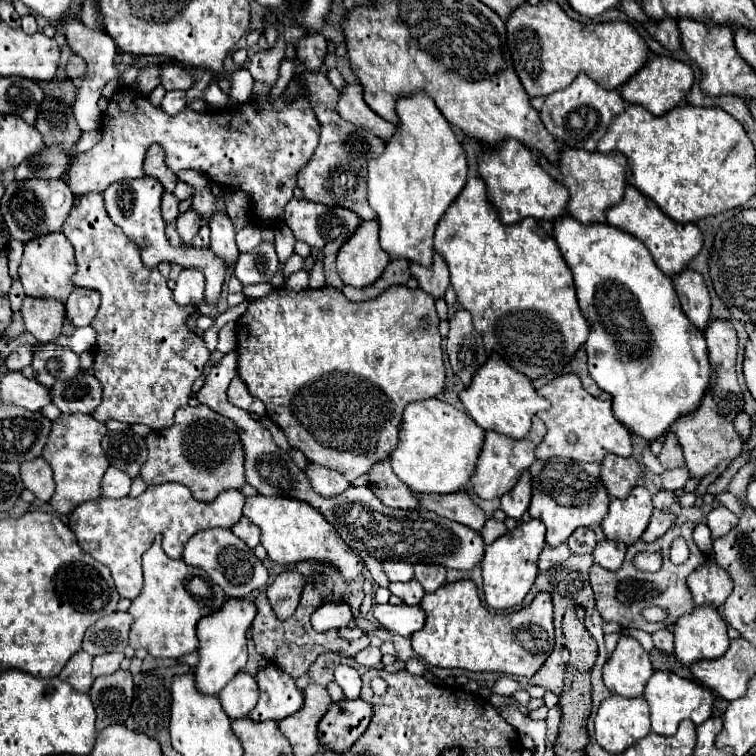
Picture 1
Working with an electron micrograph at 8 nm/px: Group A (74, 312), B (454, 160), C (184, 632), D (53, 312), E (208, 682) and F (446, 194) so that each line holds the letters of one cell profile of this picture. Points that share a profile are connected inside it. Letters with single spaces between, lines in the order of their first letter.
A
B F
C
D
E

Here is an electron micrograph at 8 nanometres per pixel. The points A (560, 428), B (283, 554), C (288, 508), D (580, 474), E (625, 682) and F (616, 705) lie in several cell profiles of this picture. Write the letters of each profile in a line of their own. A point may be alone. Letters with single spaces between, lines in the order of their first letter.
A
B C
D
E
F

